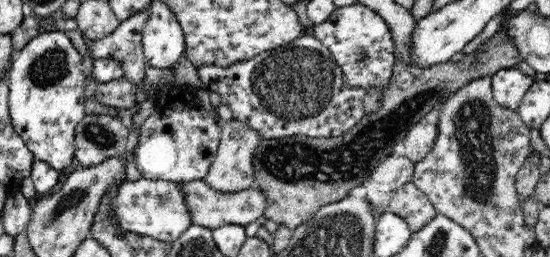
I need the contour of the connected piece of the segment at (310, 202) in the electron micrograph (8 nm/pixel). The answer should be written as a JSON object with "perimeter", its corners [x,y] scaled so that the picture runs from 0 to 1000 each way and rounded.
{"perimeter":[[[911,101],[855,210],[844,210],[833,245],[815,241],[780,268],[749,265],[720,198],[713,300],[687,381],[691,424],[664,440],[633,510],[595,537],[527,529],[475,545],[460,638],[464,720],[487,763],[480,837],[507,879],[538,891],[584,809],[622,782],[644,728],[658,720],[678,658],[713,595],[716,564],[800,393],[822,377],[855,315],[895,300],[913,268],[940,265],[949,237],[949,210],[920,101]]]}

